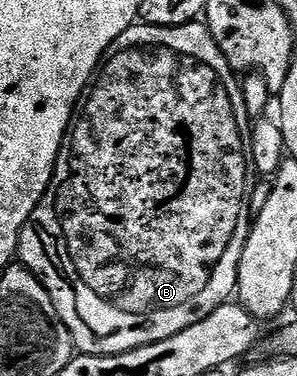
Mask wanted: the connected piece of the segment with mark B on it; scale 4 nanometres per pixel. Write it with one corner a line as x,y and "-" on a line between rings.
197,20
187,22
181,26
150,26
147,24
133,24
129,30
122,32
122,36
118,36
118,40
114,40
114,44
110,44
110,48
101,58
96,71
92,73
92,79
88,82
88,87
80,93
80,99
76,102
76,108
72,111
72,120
68,124
68,131
64,134
64,139
60,145
58,152
58,160
56,161
56,170
52,174
50,184
46,188
46,192
42,196
42,200
34,208
34,212
30,216
30,220
25,224
24,229
20,231
20,245
18,247
18,258
24,269
32,273
36,279
46,288
46,292
50,296
50,300
54,304
54,308
58,312
58,316
62,320
62,324
66,324
66,328
72,337
73,347
81,355
99,354
125,354
131,350
137,350
143,346
149,346
155,342
166,340
170,336
174,336
178,332
182,332
186,328
190,328
194,324
198,324
202,320
206,320
206,316
210,316
210,312
214,312
220,306
225,305
229,301
228,297
236,294
236,281
238,280
238,268
242,260
242,252
244,245
248,239
248,232
252,228
254,215
252,213
252,193
256,191
258,185
258,175
254,168
254,156
250,152
250,144
252,143
252,122
246,112
246,100
242,89
241,79
238,77
237,71
232,69
232,65
228,62
228,55
218,43
217,35
211,34
207,25
203,21

